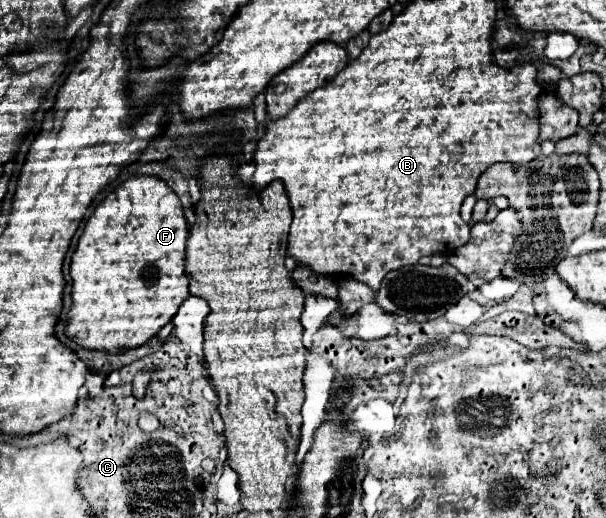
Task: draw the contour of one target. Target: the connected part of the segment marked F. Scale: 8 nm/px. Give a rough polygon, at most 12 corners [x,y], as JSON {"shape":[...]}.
{"shape":[[132,176],[72,254],[66,336],[146,344],[190,296],[172,188]]}

